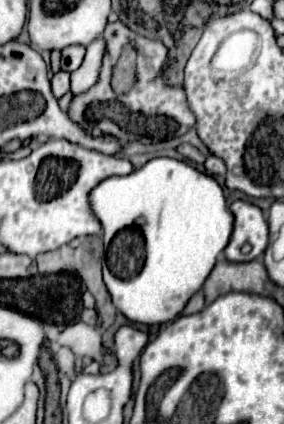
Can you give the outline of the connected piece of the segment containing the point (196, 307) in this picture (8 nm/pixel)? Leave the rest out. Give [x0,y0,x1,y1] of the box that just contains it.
[184,292,204,316]

